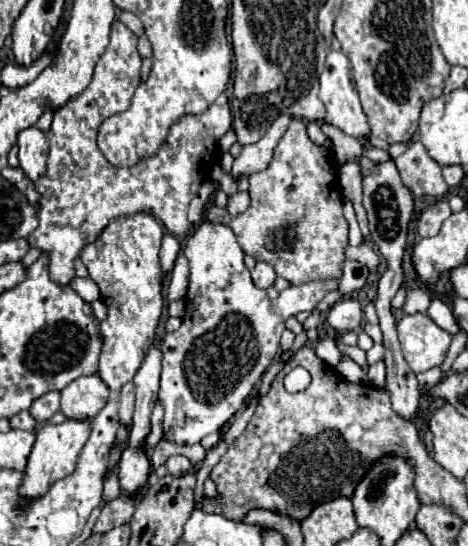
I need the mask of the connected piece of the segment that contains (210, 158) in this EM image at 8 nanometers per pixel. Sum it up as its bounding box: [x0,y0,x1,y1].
[28,20,232,286]

